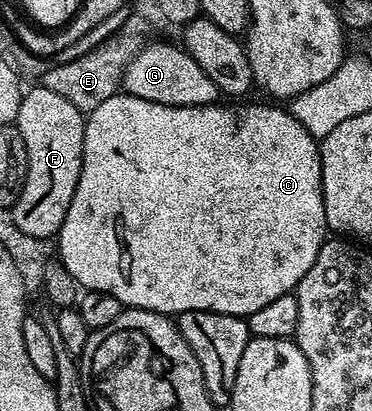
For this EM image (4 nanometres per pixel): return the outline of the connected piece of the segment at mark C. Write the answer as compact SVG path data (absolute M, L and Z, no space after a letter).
M117 94L106 98L106 102L102 102L102 106L98 106L92 112L87 113L84 121L84 161L82 162L82 174L78 178L78 186L74 190L74 198L70 202L70 210L66 214L66 218L62 222L58 233L58 241L60 240L58 259L64 264L66 270L73 275L81 289L90 292L101 292L102 294L114 294L114 298L118 298L118 302L124 308L141 308L147 312L160 312L163 316L169 318L179 317L181 312L189 312L190 310L206 310L207 312L217 312L227 316L242 316L246 318L250 314L254 314L254 310L259 310L261 306L274 302L274 298L282 298L283 296L295 293L298 282L302 282L306 270L310 270L310 266L314 266L314 258L318 258L318 250L322 247L330 232L326 222L324 195L322 194L320 146L317 137L311 136L306 130L306 126L302 126L302 122L298 122L298 118L294 118L287 107L277 106L275 103L272 103L273 105L244 104L241 108L235 108L232 104L235 103L217 102L207 104L206 106L166 106L158 102L146 102L146 98L134 98L127 94Z

